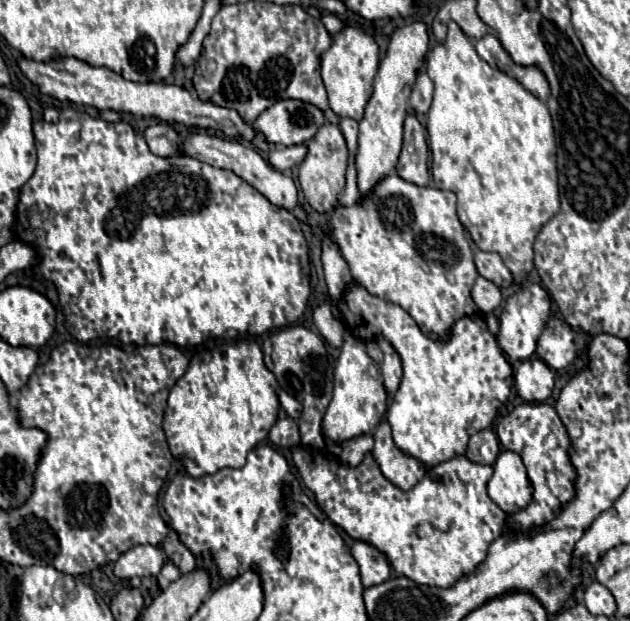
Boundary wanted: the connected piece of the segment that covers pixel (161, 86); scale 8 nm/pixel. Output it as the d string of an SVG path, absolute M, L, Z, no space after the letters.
M54 57L50 61L34 61L34 59L18 59L18 67L22 73L40 89L40 93L56 97L58 101L72 101L78 105L90 105L100 111L114 109L142 117L158 117L164 121L176 121L184 125L198 125L208 129L222 129L226 137L244 137L252 139L254 129L242 121L242 117L234 109L224 109L214 103L204 103L198 97L190 95L186 89L166 83L134 83L126 81L118 73L106 67L92 67L74 57Z

